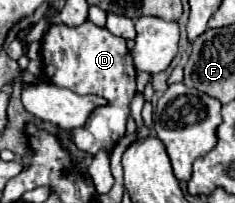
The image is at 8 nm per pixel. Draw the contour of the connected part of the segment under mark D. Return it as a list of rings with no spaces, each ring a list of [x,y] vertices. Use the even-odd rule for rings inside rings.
[[[87,21],[79,27],[67,27],[63,23],[49,25],[47,33],[41,39],[41,63],[47,83],[57,87],[67,87],[77,95],[99,95],[107,99],[107,105],[97,107],[91,113],[91,119],[83,127],[71,129],[71,141],[77,149],[97,155],[101,149],[111,151],[115,143],[125,135],[125,125],[129,119],[129,105],[135,95],[135,65],[133,57],[125,45],[125,39],[111,35],[105,27],[97,27]]]

